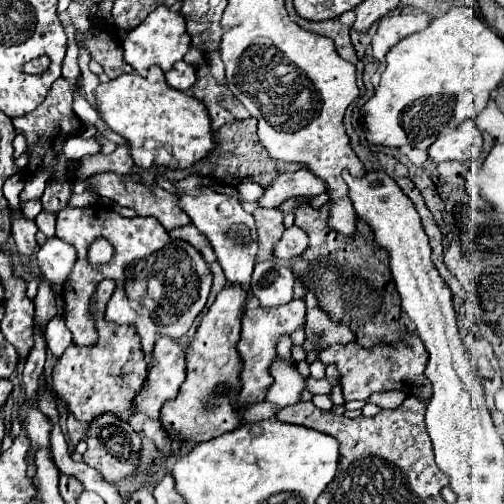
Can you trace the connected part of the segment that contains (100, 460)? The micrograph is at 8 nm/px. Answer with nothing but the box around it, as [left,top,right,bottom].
[86,412,142,484]

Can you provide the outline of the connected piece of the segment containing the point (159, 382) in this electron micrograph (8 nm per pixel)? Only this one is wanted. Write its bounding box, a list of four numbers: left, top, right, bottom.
[132,336,188,420]

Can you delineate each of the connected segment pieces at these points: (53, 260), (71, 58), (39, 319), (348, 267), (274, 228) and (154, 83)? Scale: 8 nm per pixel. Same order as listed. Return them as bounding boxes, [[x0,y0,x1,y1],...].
[[36,238,76,284],[62,24,80,86],[34,282,56,330],[290,205,406,348],[254,208,284,260],[94,66,214,170]]

